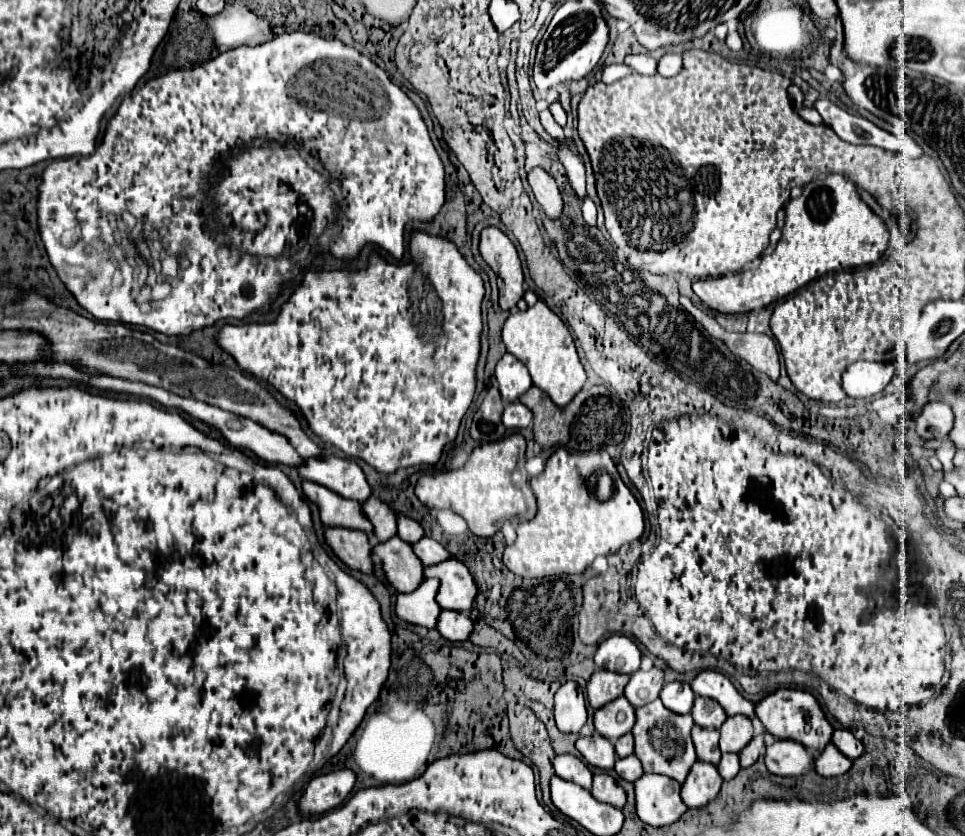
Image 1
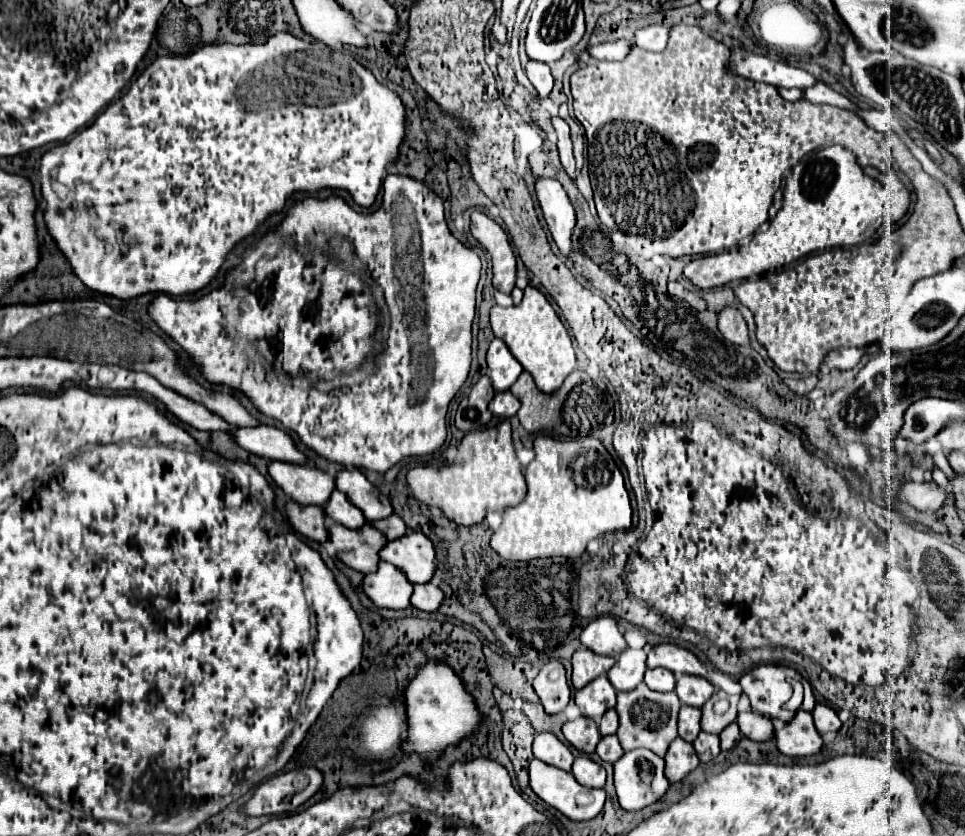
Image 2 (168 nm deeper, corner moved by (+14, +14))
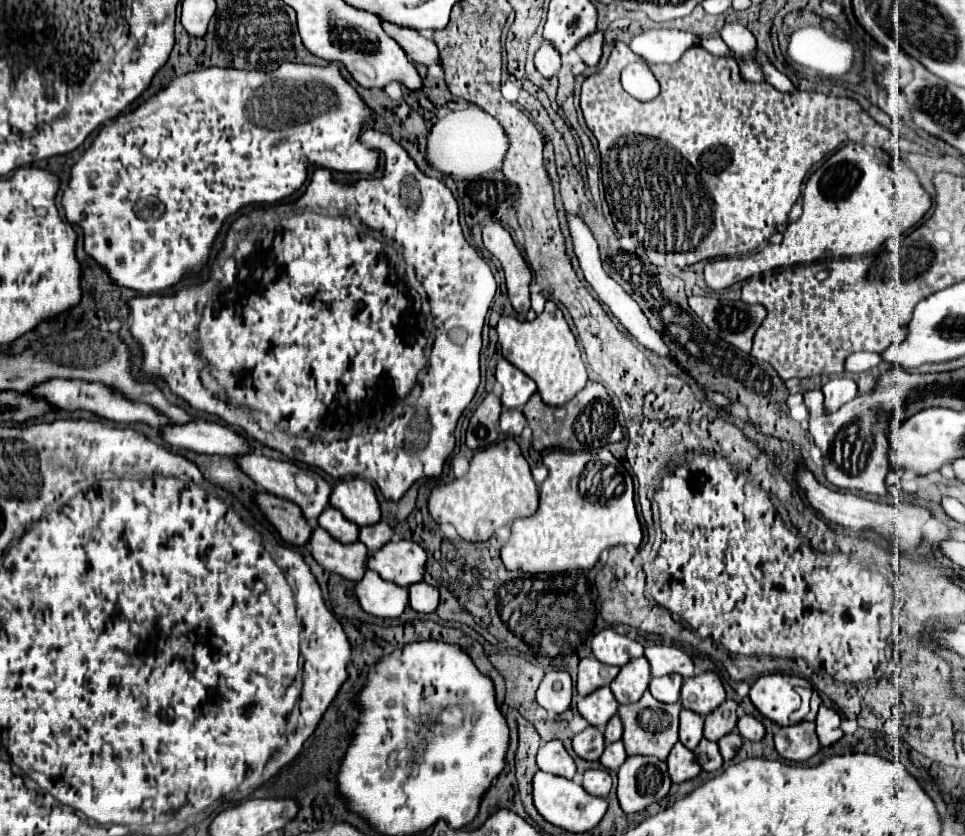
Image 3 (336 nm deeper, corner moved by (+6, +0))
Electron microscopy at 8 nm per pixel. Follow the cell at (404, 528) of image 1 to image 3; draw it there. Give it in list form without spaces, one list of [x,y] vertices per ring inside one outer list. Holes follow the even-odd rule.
[[[362,478],[340,480],[330,494],[330,506],[340,510],[344,518],[358,526],[368,526],[380,520],[380,506],[370,482]]]

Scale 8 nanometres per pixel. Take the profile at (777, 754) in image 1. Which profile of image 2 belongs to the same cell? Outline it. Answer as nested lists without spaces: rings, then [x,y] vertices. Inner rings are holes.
[[[740,712],[736,722],[742,728],[742,734],[754,742],[768,742],[774,738],[772,720],[766,716],[760,716],[756,712]]]

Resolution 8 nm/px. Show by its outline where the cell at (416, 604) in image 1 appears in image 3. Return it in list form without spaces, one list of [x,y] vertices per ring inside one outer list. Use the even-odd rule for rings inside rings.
[[[368,568],[348,594],[358,598],[364,612],[380,618],[398,618],[408,606],[406,588],[382,580],[380,574],[374,574],[374,570]]]

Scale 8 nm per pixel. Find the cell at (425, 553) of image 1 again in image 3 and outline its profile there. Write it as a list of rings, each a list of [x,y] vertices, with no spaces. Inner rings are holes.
[[[376,522],[370,526],[360,526],[358,540],[362,544],[366,544],[366,548],[370,552],[374,552],[374,550],[378,550],[378,546],[384,546],[388,540],[392,540],[392,534],[394,532],[386,522]]]

